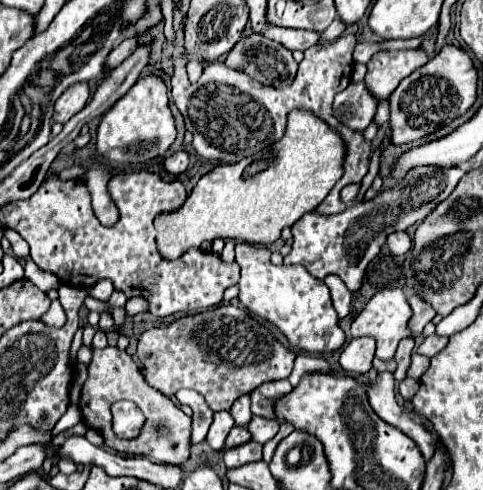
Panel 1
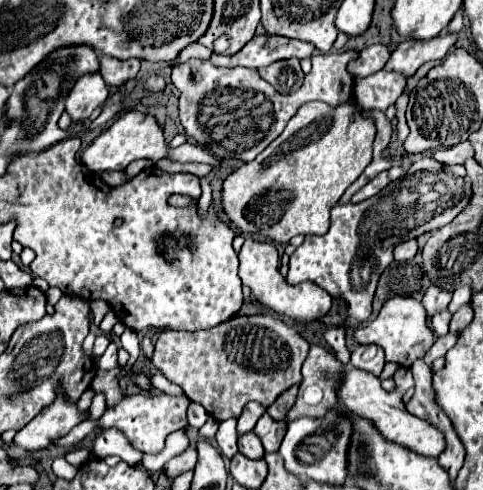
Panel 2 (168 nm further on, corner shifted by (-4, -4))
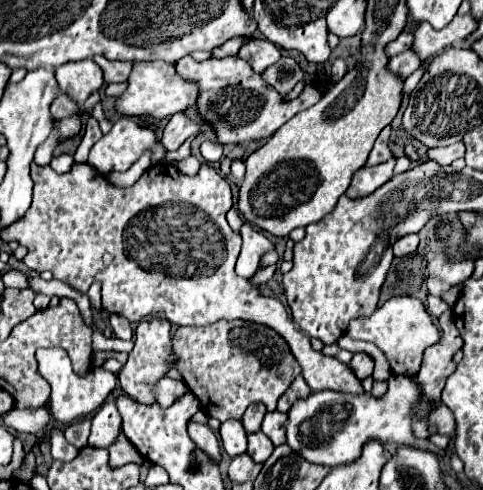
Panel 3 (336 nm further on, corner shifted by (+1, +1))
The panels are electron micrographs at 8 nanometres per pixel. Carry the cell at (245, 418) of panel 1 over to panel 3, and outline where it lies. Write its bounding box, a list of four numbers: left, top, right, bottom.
[241,403,267,433]

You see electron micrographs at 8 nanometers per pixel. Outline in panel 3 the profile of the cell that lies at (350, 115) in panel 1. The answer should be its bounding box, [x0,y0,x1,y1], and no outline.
[387,51,421,79]

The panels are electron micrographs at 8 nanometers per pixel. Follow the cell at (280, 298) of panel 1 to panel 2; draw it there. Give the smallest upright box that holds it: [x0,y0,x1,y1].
[240,238,332,322]

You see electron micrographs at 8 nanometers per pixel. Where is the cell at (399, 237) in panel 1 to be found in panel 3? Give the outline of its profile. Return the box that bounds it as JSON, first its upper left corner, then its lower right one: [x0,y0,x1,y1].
[393,235,419,257]

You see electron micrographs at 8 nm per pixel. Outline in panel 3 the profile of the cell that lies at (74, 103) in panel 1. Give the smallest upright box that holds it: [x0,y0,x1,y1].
[55,59,103,107]

